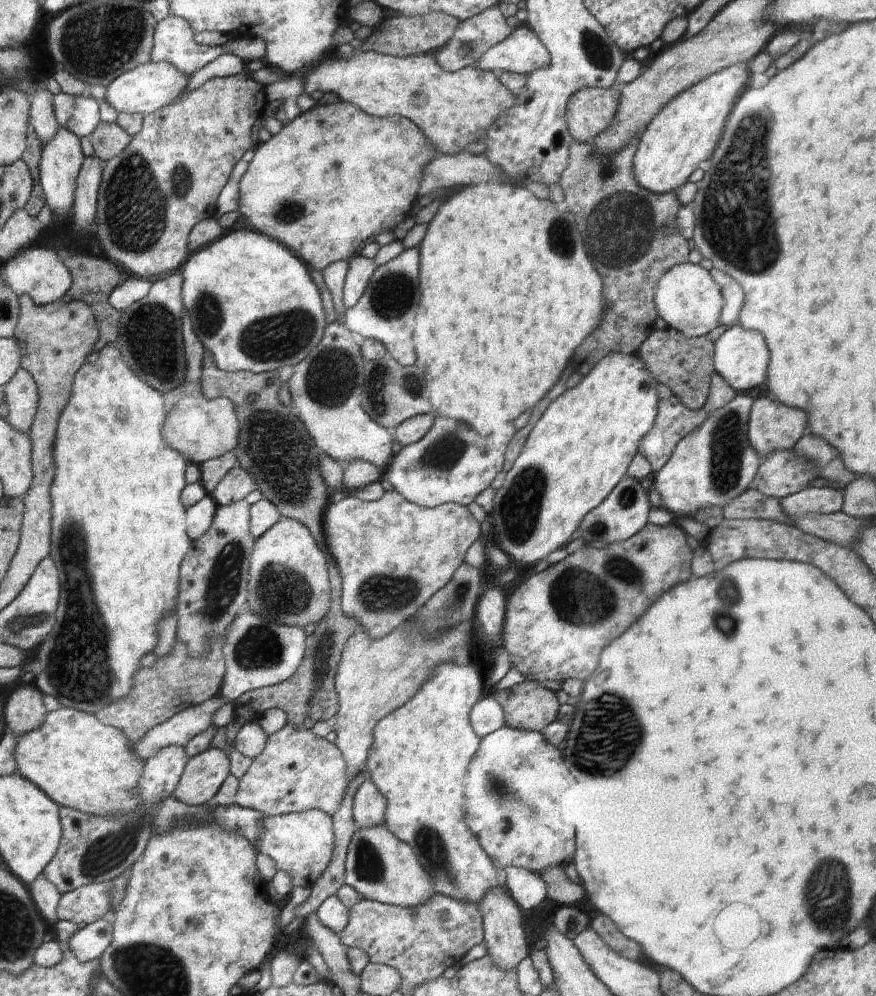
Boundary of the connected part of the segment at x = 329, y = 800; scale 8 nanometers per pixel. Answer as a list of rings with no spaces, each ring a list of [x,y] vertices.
[[[286,724],[279,732],[268,736],[266,746],[261,754],[252,760],[248,772],[239,780],[239,794],[236,803],[242,808],[250,808],[262,812],[266,817],[280,816],[294,812],[305,812],[316,808],[324,810],[332,817],[340,808],[348,780],[346,780],[346,764],[335,743],[327,738],[320,738],[312,732],[312,728],[294,728]]]

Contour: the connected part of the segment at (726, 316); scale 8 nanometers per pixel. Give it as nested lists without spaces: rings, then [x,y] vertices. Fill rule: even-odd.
[[[713,268],[709,270],[709,273],[720,287],[725,302],[721,310],[719,326],[726,324],[726,326],[731,327],[737,322],[740,309],[744,302],[743,288],[736,280],[720,269]]]

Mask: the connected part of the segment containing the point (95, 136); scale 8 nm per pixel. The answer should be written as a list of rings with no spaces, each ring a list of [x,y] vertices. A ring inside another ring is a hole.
[[[101,122],[87,138],[92,144],[95,156],[103,163],[118,156],[132,140],[117,122],[112,124]]]

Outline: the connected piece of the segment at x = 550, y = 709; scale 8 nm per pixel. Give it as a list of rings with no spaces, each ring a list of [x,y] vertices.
[[[526,681],[507,689],[498,689],[493,694],[493,698],[503,708],[506,725],[515,729],[538,731],[541,733],[548,724],[557,720],[560,701],[557,699],[554,691]]]

